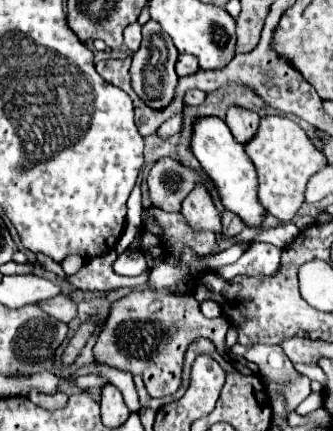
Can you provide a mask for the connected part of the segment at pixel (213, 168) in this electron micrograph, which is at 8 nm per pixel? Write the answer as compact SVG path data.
M200 118L194 122L194 134L192 134L192 152L198 158L202 170L210 176L210 180L216 184L220 202L222 206L240 216L242 222L250 228L258 228L264 222L266 210L258 202L258 178L256 178L256 168L252 166L252 160L244 152L244 146L238 144L226 126L224 120L220 118Z

